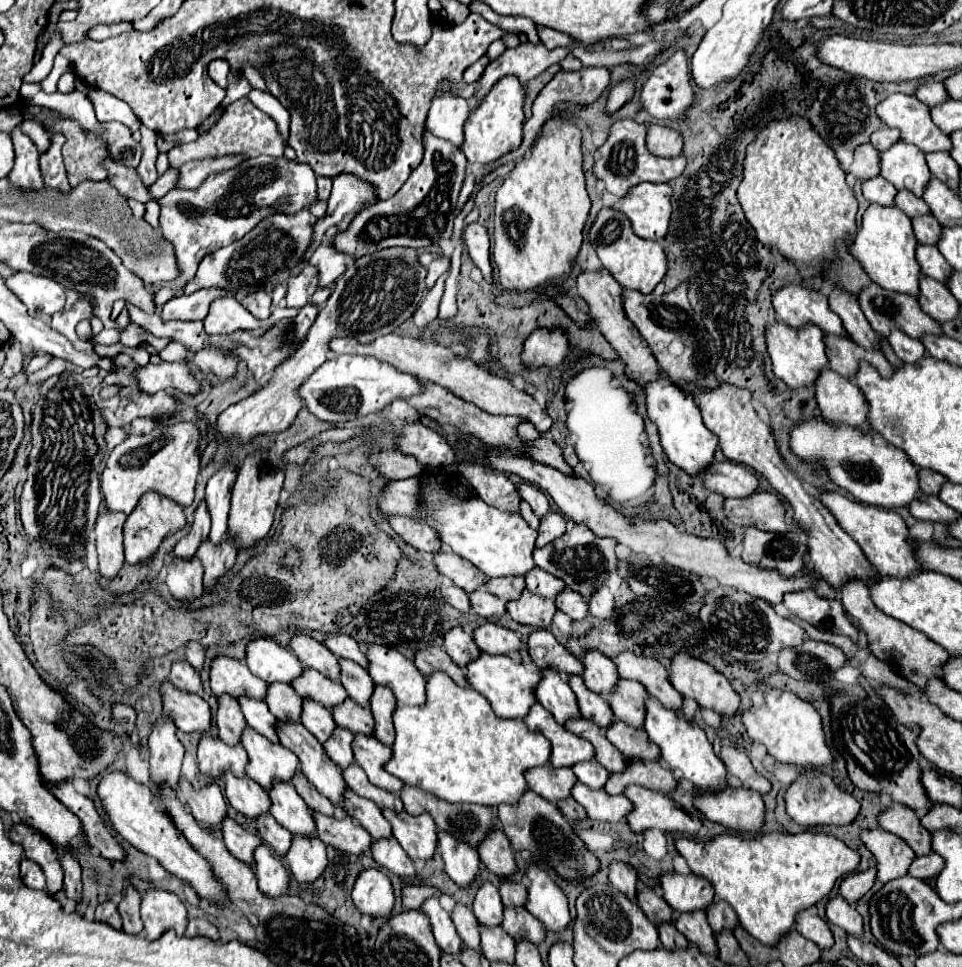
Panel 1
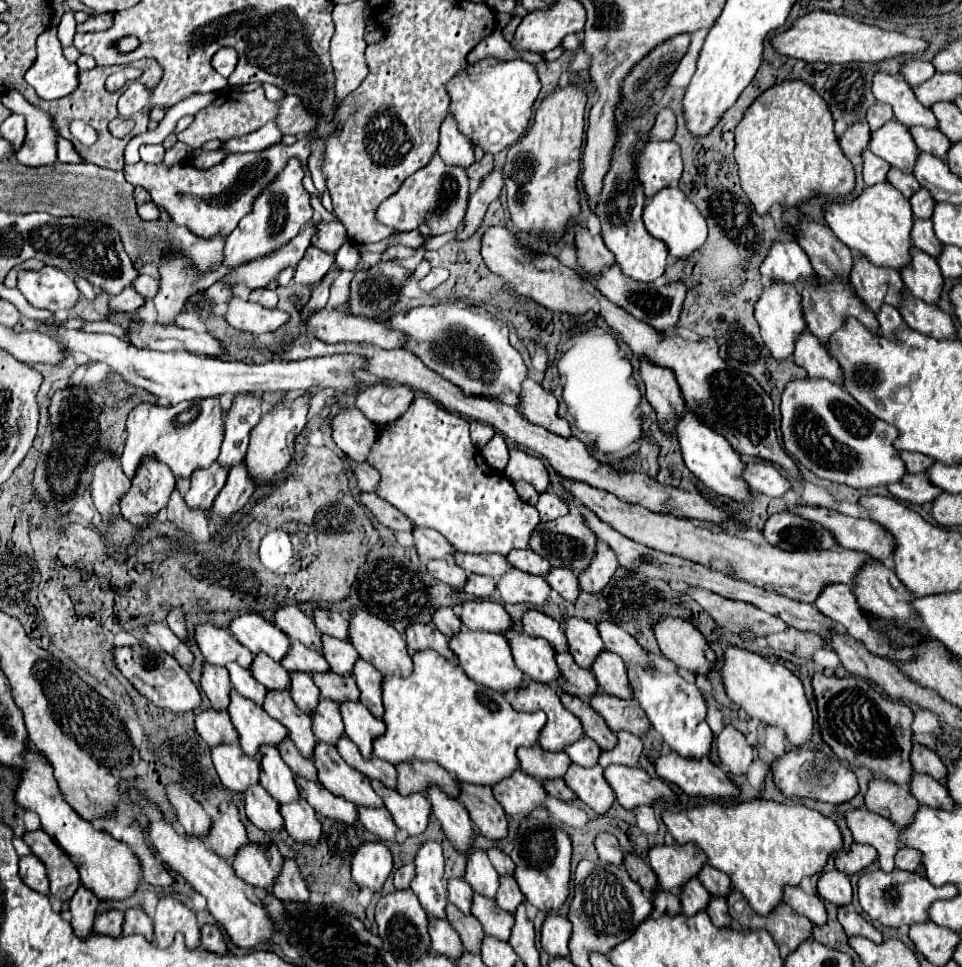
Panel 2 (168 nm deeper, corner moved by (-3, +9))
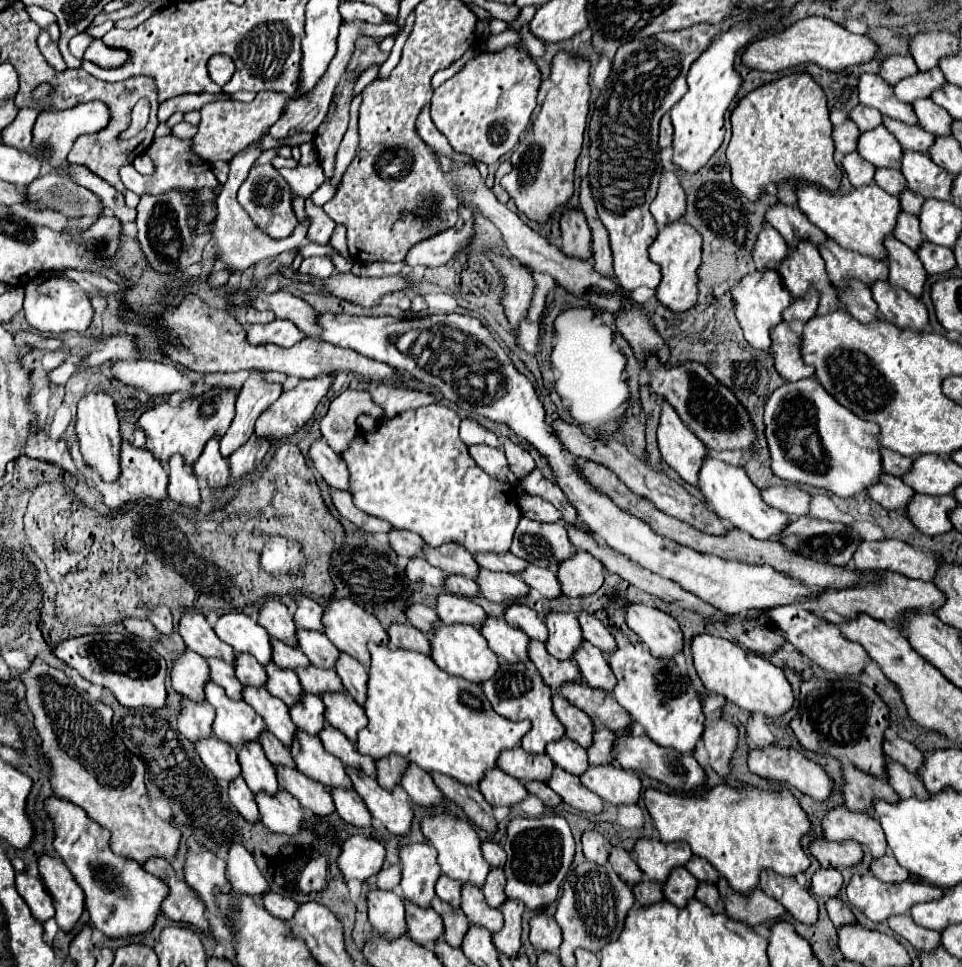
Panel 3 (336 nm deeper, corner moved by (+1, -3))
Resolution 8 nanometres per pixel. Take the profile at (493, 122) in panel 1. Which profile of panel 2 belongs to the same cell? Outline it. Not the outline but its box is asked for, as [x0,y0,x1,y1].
[445,57,541,155]

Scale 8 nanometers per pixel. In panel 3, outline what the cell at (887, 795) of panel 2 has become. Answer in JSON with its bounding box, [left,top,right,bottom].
[845,765,899,815]

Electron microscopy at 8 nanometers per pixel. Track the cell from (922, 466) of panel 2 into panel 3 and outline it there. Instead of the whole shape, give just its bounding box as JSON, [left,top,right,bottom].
[881,447,913,477]

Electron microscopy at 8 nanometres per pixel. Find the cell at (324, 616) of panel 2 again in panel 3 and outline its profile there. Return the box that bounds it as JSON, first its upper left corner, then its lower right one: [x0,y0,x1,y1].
[295,597,325,633]

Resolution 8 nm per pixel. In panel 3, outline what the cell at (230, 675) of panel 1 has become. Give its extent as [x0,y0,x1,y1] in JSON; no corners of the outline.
[179,613,235,663]

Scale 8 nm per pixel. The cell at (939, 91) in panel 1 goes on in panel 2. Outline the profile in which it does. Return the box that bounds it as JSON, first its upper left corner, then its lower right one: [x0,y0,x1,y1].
[899,59,935,85]

